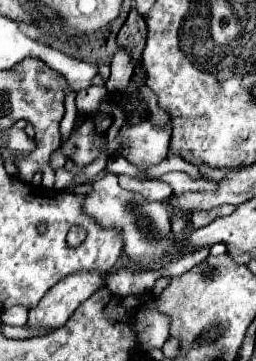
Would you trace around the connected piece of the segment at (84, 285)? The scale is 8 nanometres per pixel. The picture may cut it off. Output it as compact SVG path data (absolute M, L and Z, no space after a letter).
M84 271L76 275L68 275L58 285L54 285L42 301L30 309L28 327L34 329L58 329L62 327L72 313L94 293L98 287L104 285L104 279L96 271Z

